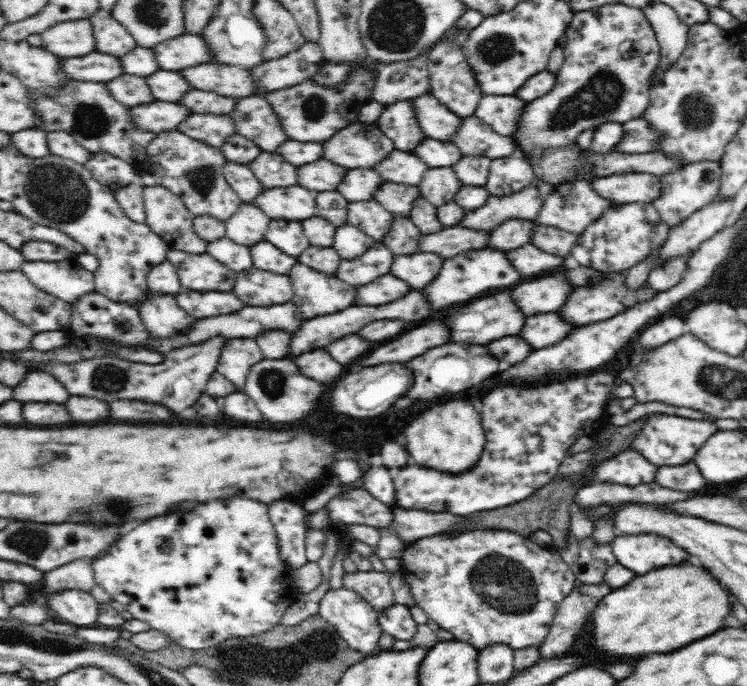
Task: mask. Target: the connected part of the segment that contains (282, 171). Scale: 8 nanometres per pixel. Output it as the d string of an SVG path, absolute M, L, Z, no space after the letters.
M262 151L256 160L247 165L254 172L254 176L264 184L264 188L278 188L278 186L292 186L296 184L296 168L278 154Z

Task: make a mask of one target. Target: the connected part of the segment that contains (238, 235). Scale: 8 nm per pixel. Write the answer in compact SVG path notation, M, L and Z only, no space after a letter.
M243 203L238 210L226 220L228 236L236 242L260 242L268 230L271 218L260 208Z

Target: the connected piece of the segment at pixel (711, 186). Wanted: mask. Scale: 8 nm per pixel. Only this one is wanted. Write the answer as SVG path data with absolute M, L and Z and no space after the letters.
M701 161L684 165L674 172L663 174L661 180L661 193L651 203L656 207L661 219L670 227L681 224L693 212L704 208L716 195L721 185L721 162Z

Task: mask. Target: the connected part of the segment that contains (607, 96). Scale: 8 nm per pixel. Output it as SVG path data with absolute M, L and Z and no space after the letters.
M619 2L604 4L600 8L575 12L570 26L566 28L559 44L565 54L562 70L556 75L556 84L551 92L526 104L522 122L513 134L516 155L528 159L540 159L543 151L564 148L577 142L578 135L594 130L606 122L626 123L642 117L650 106L650 88L653 72L661 61L660 47L648 19L639 8Z

